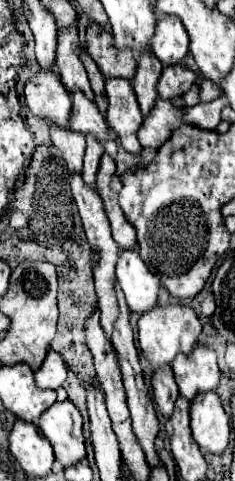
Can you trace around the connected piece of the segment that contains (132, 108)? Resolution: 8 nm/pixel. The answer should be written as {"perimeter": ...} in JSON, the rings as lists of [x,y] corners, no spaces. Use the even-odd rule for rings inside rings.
{"perimeter":[[[108,79],[106,97],[108,97],[108,111],[106,111],[108,127],[114,129],[126,153],[140,155],[142,145],[138,143],[138,129],[144,119],[138,109],[132,83],[124,79]]]}

